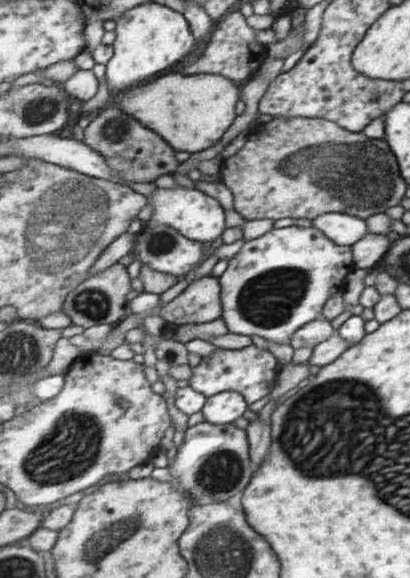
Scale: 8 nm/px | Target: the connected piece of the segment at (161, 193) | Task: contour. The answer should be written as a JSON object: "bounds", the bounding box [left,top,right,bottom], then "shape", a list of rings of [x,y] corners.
{"bounds":[148,188,226,246],"shape":[[[157,188],[149,197],[153,215],[148,222],[156,222],[172,227],[194,241],[212,242],[216,246],[226,229],[226,214],[222,203],[217,198],[190,188]]]}

